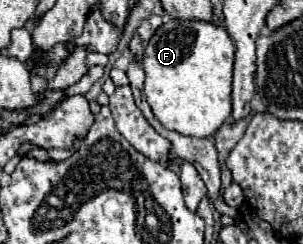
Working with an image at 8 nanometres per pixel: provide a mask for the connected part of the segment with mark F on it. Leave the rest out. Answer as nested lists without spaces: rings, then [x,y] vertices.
[[[164,18],[166,22],[152,34],[150,42],[146,44],[142,66],[146,72],[146,100],[166,130],[180,132],[184,136],[208,138],[212,136],[230,116],[232,112],[232,64],[236,46],[228,32],[212,22],[202,20],[176,20]]]

